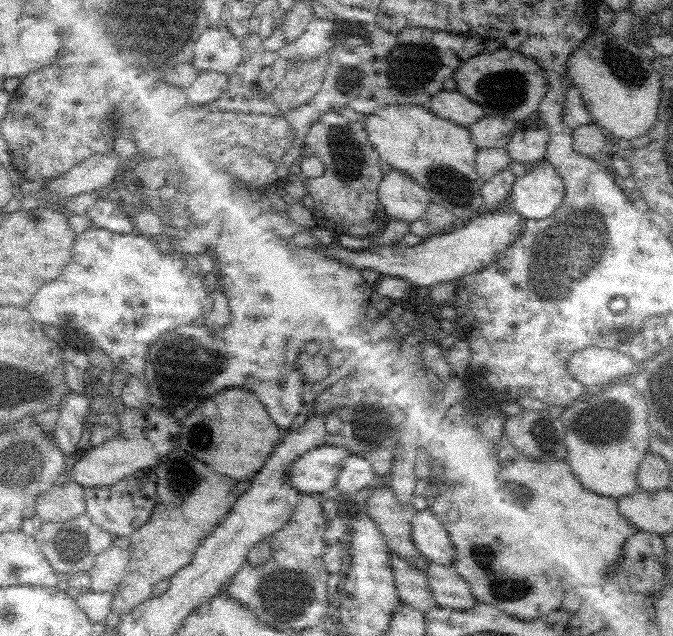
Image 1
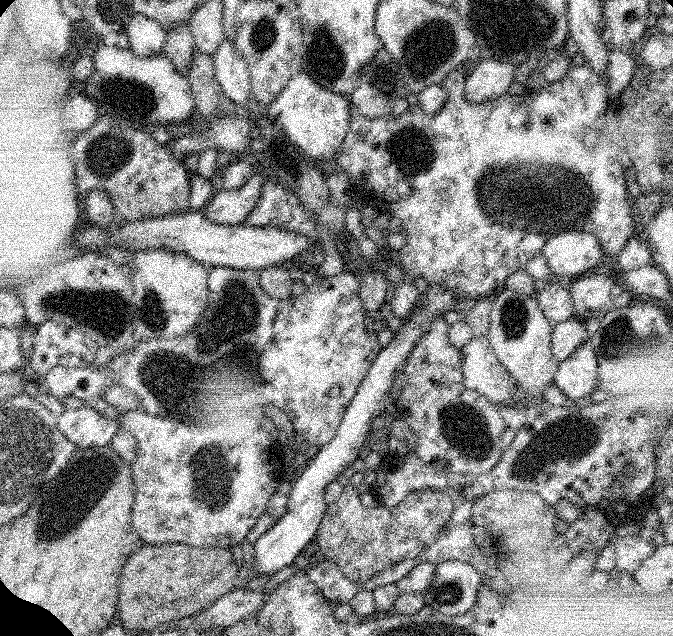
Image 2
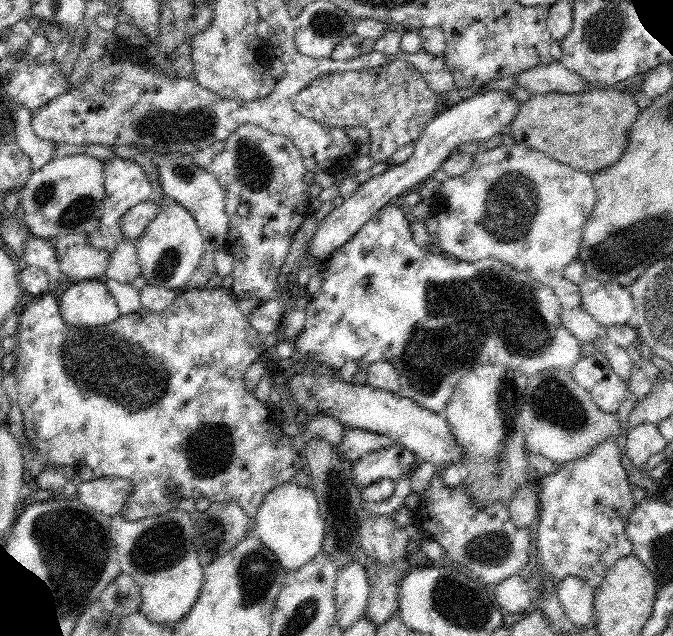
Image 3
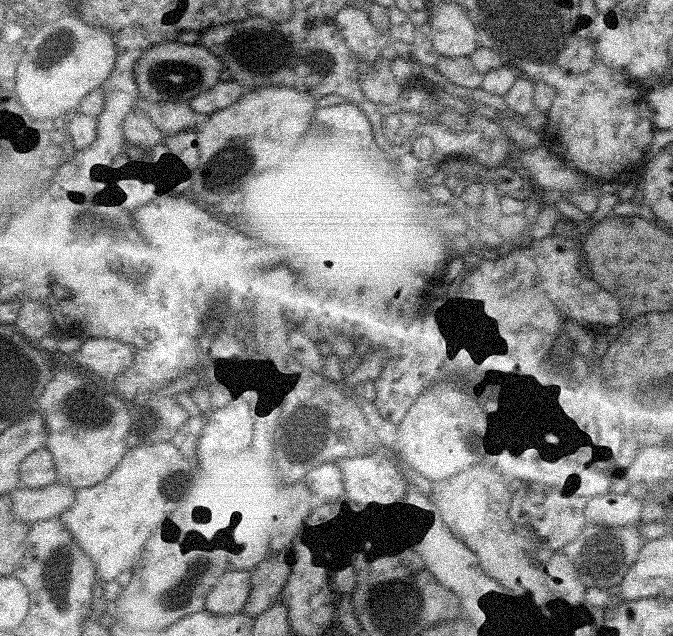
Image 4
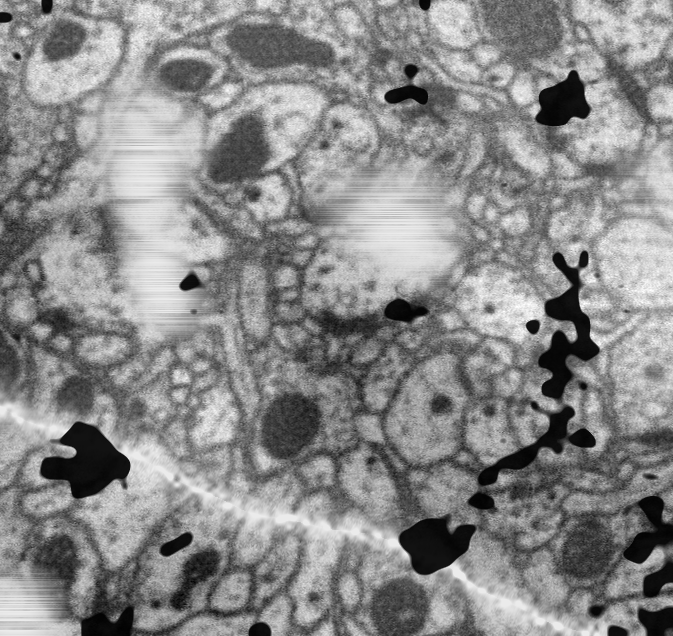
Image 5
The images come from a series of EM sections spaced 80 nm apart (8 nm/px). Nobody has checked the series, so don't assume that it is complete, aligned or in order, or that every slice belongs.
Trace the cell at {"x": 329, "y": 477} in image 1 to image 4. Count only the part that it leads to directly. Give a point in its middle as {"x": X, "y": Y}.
{"x": 376, "y": 481}

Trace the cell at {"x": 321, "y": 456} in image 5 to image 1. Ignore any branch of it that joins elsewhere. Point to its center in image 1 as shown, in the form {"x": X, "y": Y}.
{"x": 355, "y": 474}

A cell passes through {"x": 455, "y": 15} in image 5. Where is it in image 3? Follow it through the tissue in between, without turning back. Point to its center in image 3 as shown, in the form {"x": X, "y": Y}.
{"x": 321, "y": 26}

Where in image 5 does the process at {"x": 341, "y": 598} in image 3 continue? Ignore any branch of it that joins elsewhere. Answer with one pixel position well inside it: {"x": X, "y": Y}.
{"x": 255, "y": 537}

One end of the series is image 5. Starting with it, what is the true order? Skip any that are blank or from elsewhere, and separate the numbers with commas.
5, 4, 1, 2, 3

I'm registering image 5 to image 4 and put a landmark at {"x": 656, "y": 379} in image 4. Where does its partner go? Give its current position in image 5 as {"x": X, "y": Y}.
{"x": 658, "y": 377}

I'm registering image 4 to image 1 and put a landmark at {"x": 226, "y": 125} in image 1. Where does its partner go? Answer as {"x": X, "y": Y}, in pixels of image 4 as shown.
{"x": 444, "y": 115}

